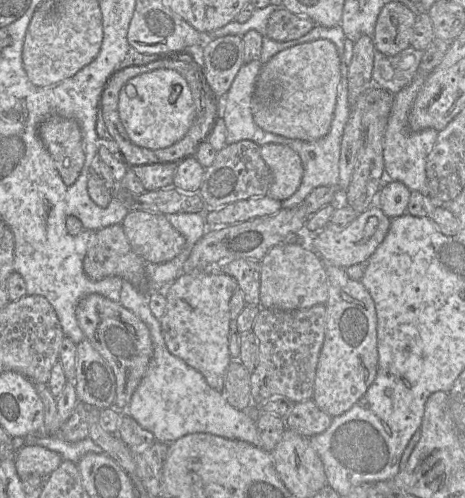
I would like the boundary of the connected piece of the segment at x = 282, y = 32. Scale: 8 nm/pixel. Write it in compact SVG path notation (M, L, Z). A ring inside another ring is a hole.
M277 6L268 18L266 33L272 40L285 42L304 36L315 25L311 18L298 16L284 6Z

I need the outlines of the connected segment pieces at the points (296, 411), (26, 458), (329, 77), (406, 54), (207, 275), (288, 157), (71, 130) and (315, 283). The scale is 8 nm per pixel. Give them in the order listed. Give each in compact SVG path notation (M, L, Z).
M312 399L295 403L285 417L286 426L306 438L323 433L331 422L332 417L322 411Z
M25 444L16 453L15 467L19 477L39 475L47 478L62 463L62 457L35 444Z
M318 39L286 48L261 66L251 101L253 119L264 131L315 141L328 134L341 80L341 58L333 42Z
M412 47L389 56L376 50L372 69L373 85L392 94L400 92L415 77L423 52Z
M198 270L182 273L163 291L167 304L165 313L159 322L168 350L198 370L209 386L219 392L223 391L226 370L232 360L229 352L231 323L229 303L238 288L236 280L221 271Z
M277 143L262 145L260 151L271 172L271 185L266 196L281 202L290 198L303 176L299 155L288 146Z
M51 114L40 123L38 134L63 182L67 186L74 184L85 164L79 123L72 118Z
M280 243L267 252L260 264L261 308L292 311L326 304L328 286L325 263L308 245Z

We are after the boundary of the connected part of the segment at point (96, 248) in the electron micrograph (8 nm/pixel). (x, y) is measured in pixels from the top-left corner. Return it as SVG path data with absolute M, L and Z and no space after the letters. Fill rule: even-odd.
M115 224L96 231L94 245L85 255L83 269L87 277L93 281L117 276L132 284L145 295L149 295L151 292L150 282L146 274L146 263L146 261L133 251L122 225Z

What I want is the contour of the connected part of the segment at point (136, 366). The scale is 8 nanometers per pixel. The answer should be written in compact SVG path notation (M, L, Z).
M94 293L84 297L76 308L78 325L97 352L111 367L116 379L114 408L126 413L127 406L153 357L150 332L146 324L120 302Z

